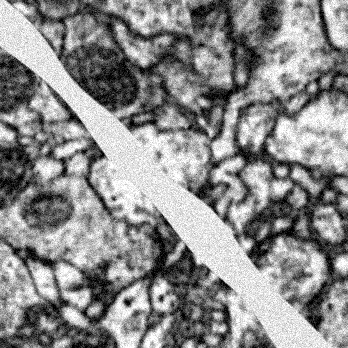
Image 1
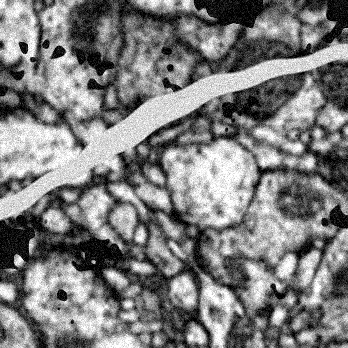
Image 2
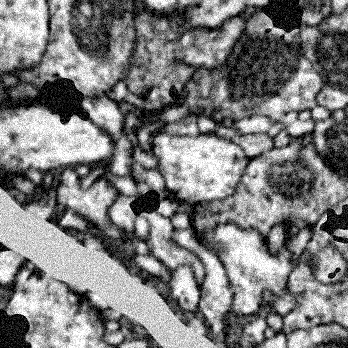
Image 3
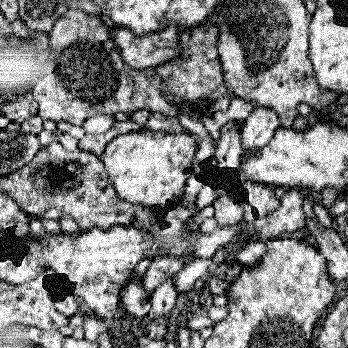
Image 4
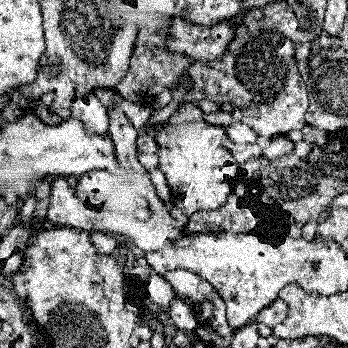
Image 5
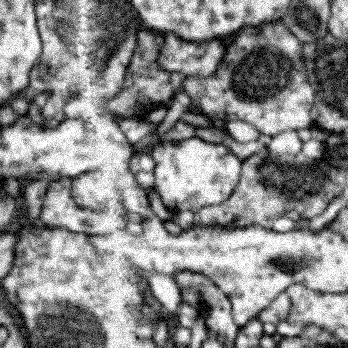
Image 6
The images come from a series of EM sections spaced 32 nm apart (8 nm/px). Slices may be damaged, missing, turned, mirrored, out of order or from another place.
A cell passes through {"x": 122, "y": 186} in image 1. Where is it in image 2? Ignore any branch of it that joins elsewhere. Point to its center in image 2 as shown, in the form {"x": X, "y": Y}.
{"x": 211, "y": 186}

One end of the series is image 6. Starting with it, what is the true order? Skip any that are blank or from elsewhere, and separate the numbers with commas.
6, 5, 4, 3, 2, 1

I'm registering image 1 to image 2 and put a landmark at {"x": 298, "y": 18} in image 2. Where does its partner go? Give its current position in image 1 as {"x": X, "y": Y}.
{"x": 67, "y": 20}

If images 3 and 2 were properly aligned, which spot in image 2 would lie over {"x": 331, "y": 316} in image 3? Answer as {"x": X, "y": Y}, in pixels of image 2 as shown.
{"x": 341, "y": 335}

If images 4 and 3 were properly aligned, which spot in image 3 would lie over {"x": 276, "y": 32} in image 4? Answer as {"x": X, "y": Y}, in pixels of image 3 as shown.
{"x": 78, "y": 20}

